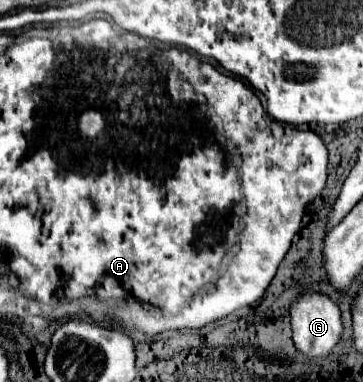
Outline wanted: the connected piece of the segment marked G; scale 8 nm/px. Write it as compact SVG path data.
M305 292L303 298L291 308L291 326L293 326L293 342L299 352L307 358L325 358L333 352L333 348L341 342L343 322L339 308L327 298Z

